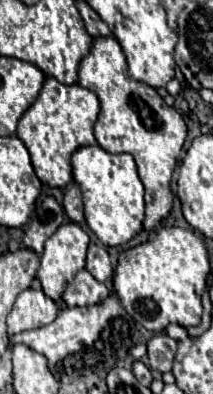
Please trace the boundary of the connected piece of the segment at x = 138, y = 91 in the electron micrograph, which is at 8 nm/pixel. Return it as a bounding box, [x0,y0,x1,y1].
[78,35,186,231]

